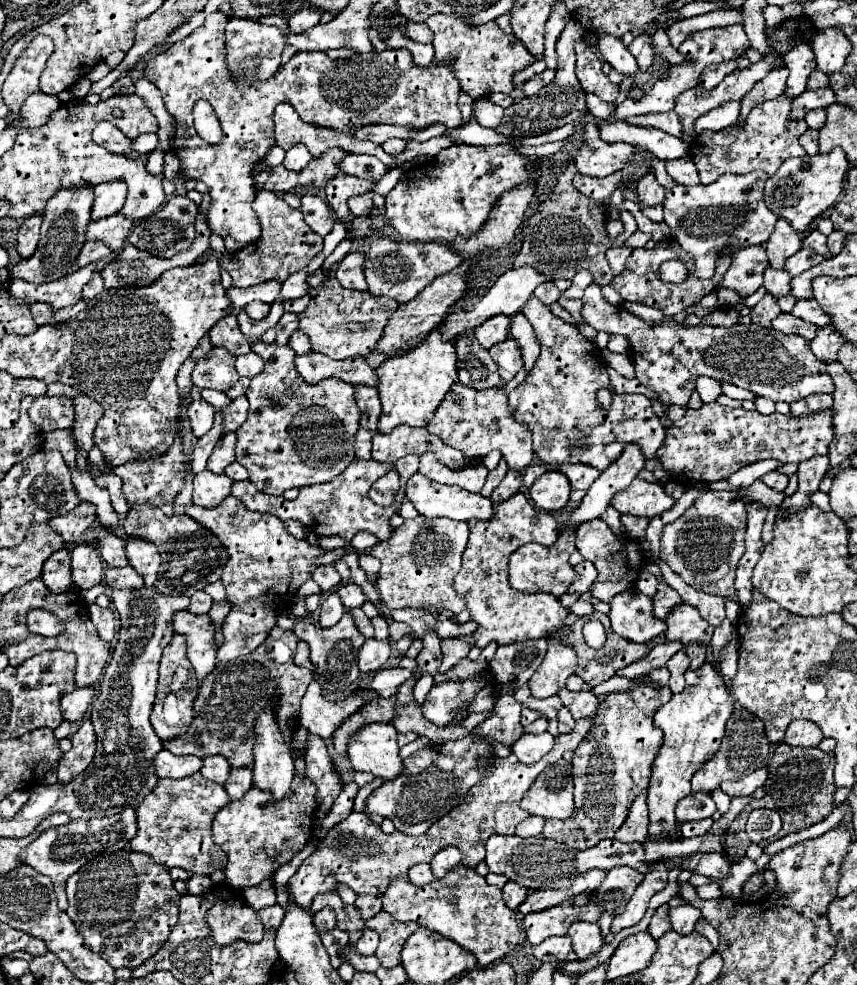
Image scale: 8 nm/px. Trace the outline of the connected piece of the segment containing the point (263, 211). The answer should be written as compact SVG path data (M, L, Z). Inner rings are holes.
M260 190L254 200L254 210L262 222L260 238L254 244L248 244L234 254L226 254L220 260L220 266L230 272L234 286L248 288L248 286L254 286L254 284L260 284L260 282L266 282L272 278L278 278L280 282L284 282L290 274L308 266L308 262L318 252L322 252L322 236L318 236L302 220L300 210L294 210L288 204L284 204L284 200L280 196L276 196L274 192ZM262 196L266 196L266 198L262 198Z

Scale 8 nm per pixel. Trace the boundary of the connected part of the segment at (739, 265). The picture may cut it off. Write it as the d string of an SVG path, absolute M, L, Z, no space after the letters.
M762 246L744 248L732 256L732 266L728 268L720 284L736 290L744 300L762 286L766 264L766 250Z

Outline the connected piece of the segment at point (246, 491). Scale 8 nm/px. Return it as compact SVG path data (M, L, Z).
M404 456L402 460L402 488L396 494L396 508L388 506L376 506L370 498L368 498L368 490L370 486L384 476L386 472L390 472L394 468L394 464L382 464L376 460L362 460L362 458L354 458L346 472L342 472L340 476L336 476L334 480L328 480L324 484L310 484L306 488L300 490L298 498L294 500L284 500L282 496L266 496L262 492L258 492L258 488L254 488L254 484L250 480L242 480L242 482L234 482L232 484L232 496L240 498L248 510L254 512L266 512L266 514L274 514L280 520L300 520L308 530L316 532L318 536L332 536L338 534L344 540L352 540L354 534L358 534L360 530L368 530L372 534L376 534L380 540L386 540L386 536L392 534L392 526L390 526L390 516L400 508L400 504L404 502L406 494L406 480L418 472L418 456Z

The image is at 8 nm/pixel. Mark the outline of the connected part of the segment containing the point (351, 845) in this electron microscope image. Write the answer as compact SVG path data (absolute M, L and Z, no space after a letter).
M580 718L576 720L576 726L570 734L556 736L556 744L550 754L546 754L540 762L532 766L524 766L516 760L514 754L508 758L494 758L494 768L490 778L480 780L476 788L470 788L468 796L448 814L442 816L438 822L430 826L430 830L422 836L406 836L402 832L384 834L366 814L352 812L344 822L336 824L328 836L318 844L318 848L308 856L298 872L290 878L290 898L294 898L294 904L300 908L310 908L312 900L318 894L336 890L338 884L350 886L356 894L372 894L382 896L382 892L388 888L390 880L394 878L406 878L406 872L410 866L418 862L430 862L436 852L440 852L446 846L458 846L464 856L466 866L476 866L484 860L484 846L486 840L492 834L514 834L514 828L518 822L528 818L528 812L520 808L520 800L524 792L532 786L536 776L556 760L562 758L566 750L574 750L580 740L586 736L586 732L592 728L592 720Z

